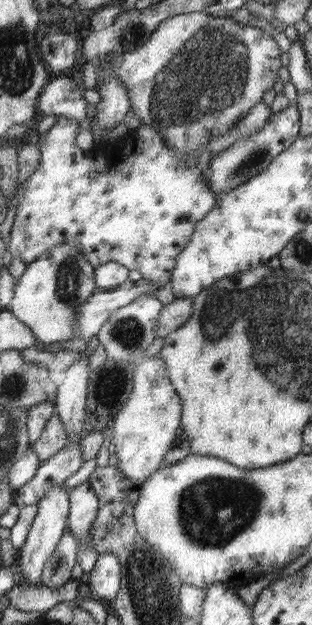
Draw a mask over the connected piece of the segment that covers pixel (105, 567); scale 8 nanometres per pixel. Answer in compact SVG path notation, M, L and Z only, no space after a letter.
M99 554L94 569L85 576L91 595L98 600L114 600L123 585L123 565L117 555Z

